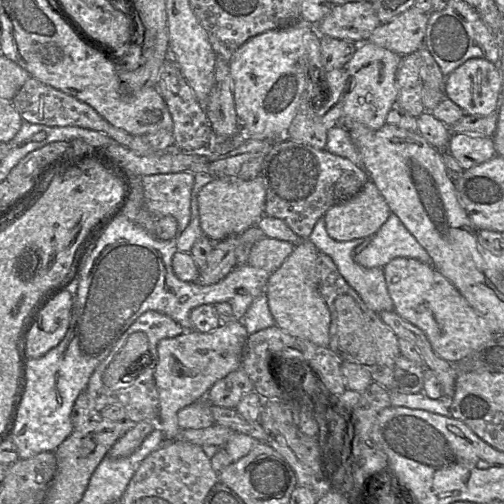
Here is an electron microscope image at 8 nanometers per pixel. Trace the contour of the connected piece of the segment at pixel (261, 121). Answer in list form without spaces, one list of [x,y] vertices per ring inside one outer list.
[[[300,19],[293,25],[251,37],[233,53],[228,63],[234,106],[239,128],[247,137],[276,143],[287,134],[306,87],[304,65],[307,50],[303,37],[316,25]]]

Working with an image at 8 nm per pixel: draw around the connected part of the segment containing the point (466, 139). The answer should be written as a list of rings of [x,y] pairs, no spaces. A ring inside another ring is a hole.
[[[454,133],[448,142],[448,152],[464,169],[482,164],[496,155],[492,137]]]

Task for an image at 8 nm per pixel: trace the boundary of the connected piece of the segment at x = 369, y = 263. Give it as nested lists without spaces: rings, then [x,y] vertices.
[[[391,212],[387,221],[372,236],[369,245],[355,254],[354,261],[365,268],[383,268],[398,257],[413,258],[432,265],[427,251]]]

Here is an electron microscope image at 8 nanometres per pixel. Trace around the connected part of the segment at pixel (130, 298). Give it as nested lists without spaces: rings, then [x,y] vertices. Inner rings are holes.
[[[192,197],[191,218],[190,218],[189,224],[187,225],[187,227],[181,234],[176,234],[175,237],[171,239],[161,240],[155,237],[154,235],[150,234],[147,230],[145,230],[143,227],[131,221],[123,213],[118,215],[106,227],[103,234],[100,236],[98,241],[95,243],[95,245],[86,255],[81,265],[81,269],[80,269],[80,273],[78,277],[79,280],[77,280],[68,290],[70,293],[75,293],[75,303],[73,304],[73,307],[72,307],[70,325],[69,325],[69,328],[65,337],[56,347],[49,350],[44,356],[40,358],[29,358],[27,362],[26,387],[25,387],[24,395],[21,401],[19,410],[18,410],[18,414],[16,417],[13,434],[12,434],[12,437],[10,438],[17,447],[17,453],[18,453],[19,459],[27,459],[41,452],[47,452],[47,451],[55,452],[56,449],[59,447],[59,445],[74,431],[74,427],[71,422],[71,411],[77,397],[82,391],[86,389],[88,381],[92,373],[96,369],[96,367],[109,355],[109,353],[111,352],[115,344],[118,342],[118,340],[123,335],[123,333],[129,328],[129,326],[144,312],[148,310],[155,310],[155,311],[161,312],[171,317],[177,323],[179,323],[185,330],[194,330],[191,319],[190,319],[190,313],[193,308],[203,305],[203,304],[214,305],[217,302],[227,302],[232,306],[234,315],[238,319],[242,319],[246,311],[248,310],[249,306],[254,301],[254,299],[260,294],[262,294],[263,292],[266,293],[266,285],[271,274],[263,269],[256,268],[249,264],[235,267],[230,273],[226,275],[224,279],[222,279],[218,283],[211,284],[211,285],[201,285],[201,284],[198,284],[197,282],[185,282],[185,281],[180,280],[176,276],[172,267],[172,258],[174,254],[178,251],[176,242],[178,239],[180,239],[180,241],[183,241],[184,239],[188,239],[195,231],[197,231],[197,228],[198,228],[197,219],[200,219],[198,215],[198,197]]]

